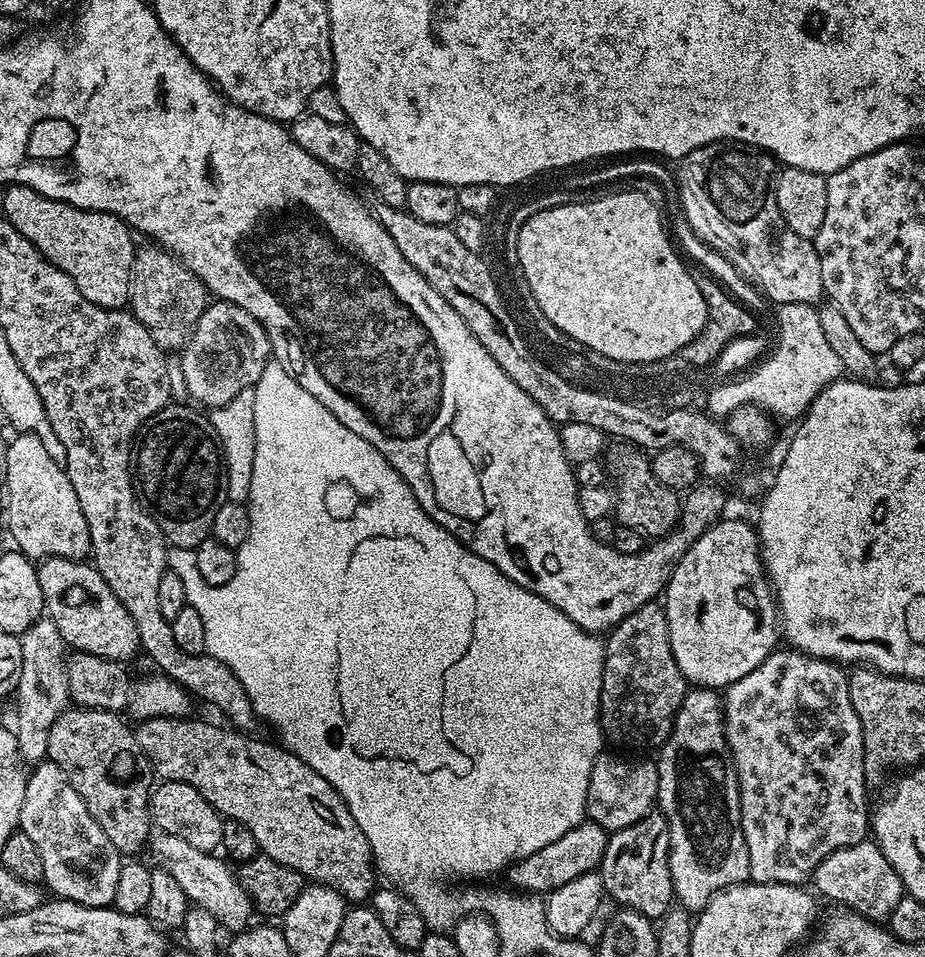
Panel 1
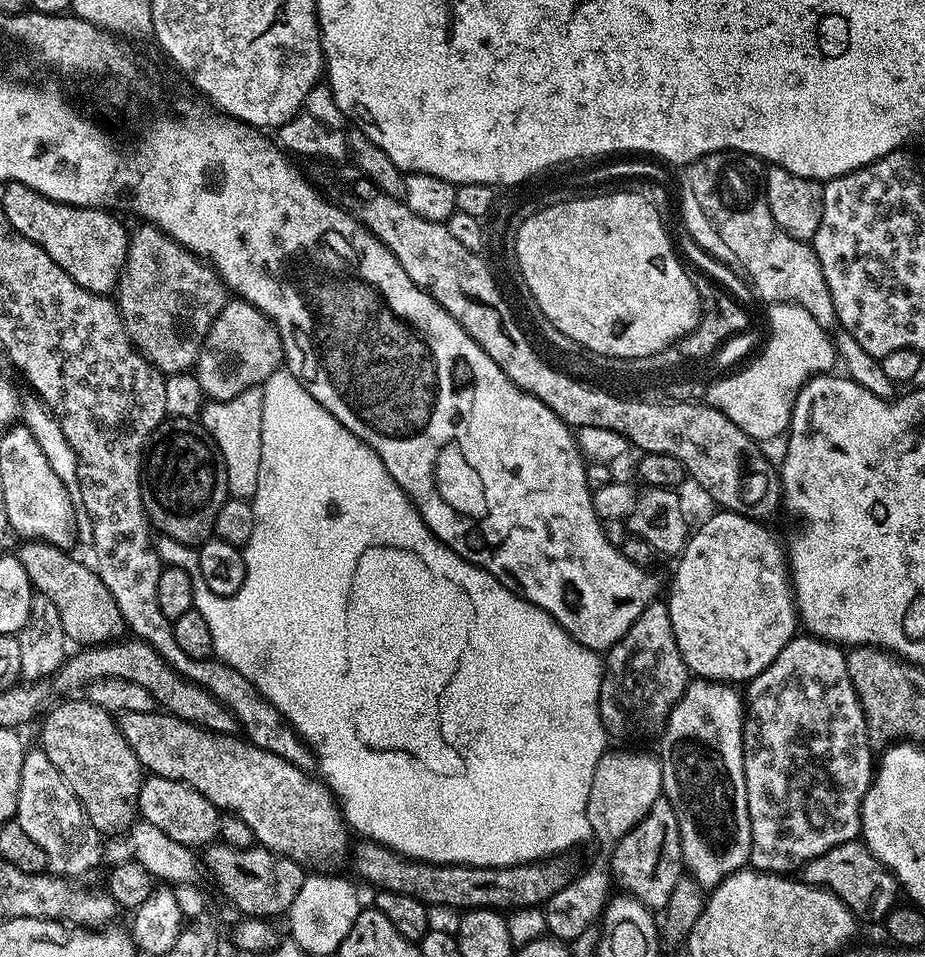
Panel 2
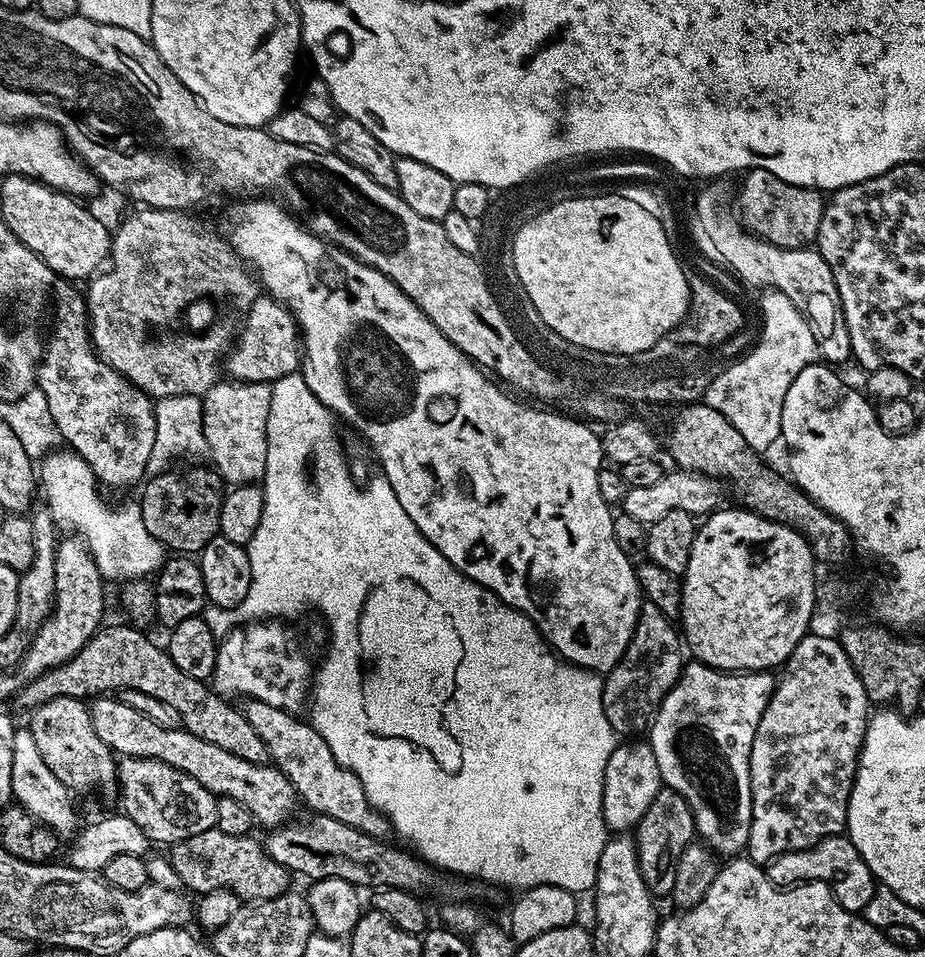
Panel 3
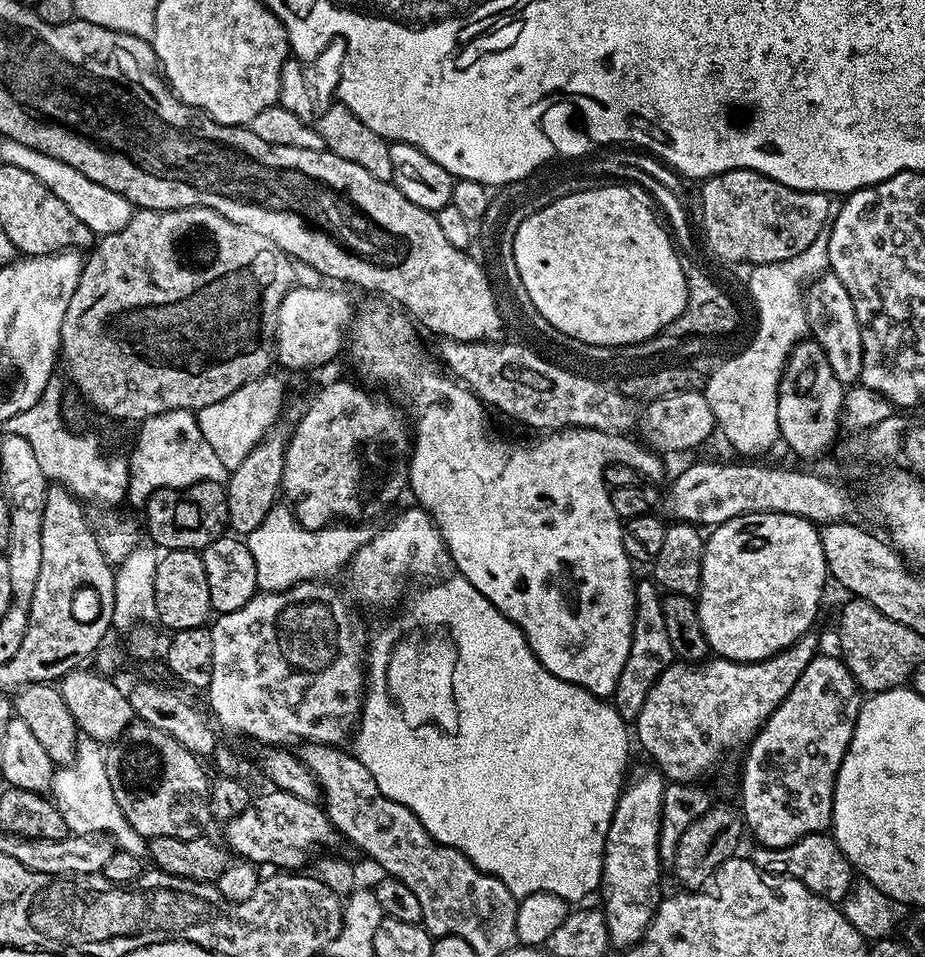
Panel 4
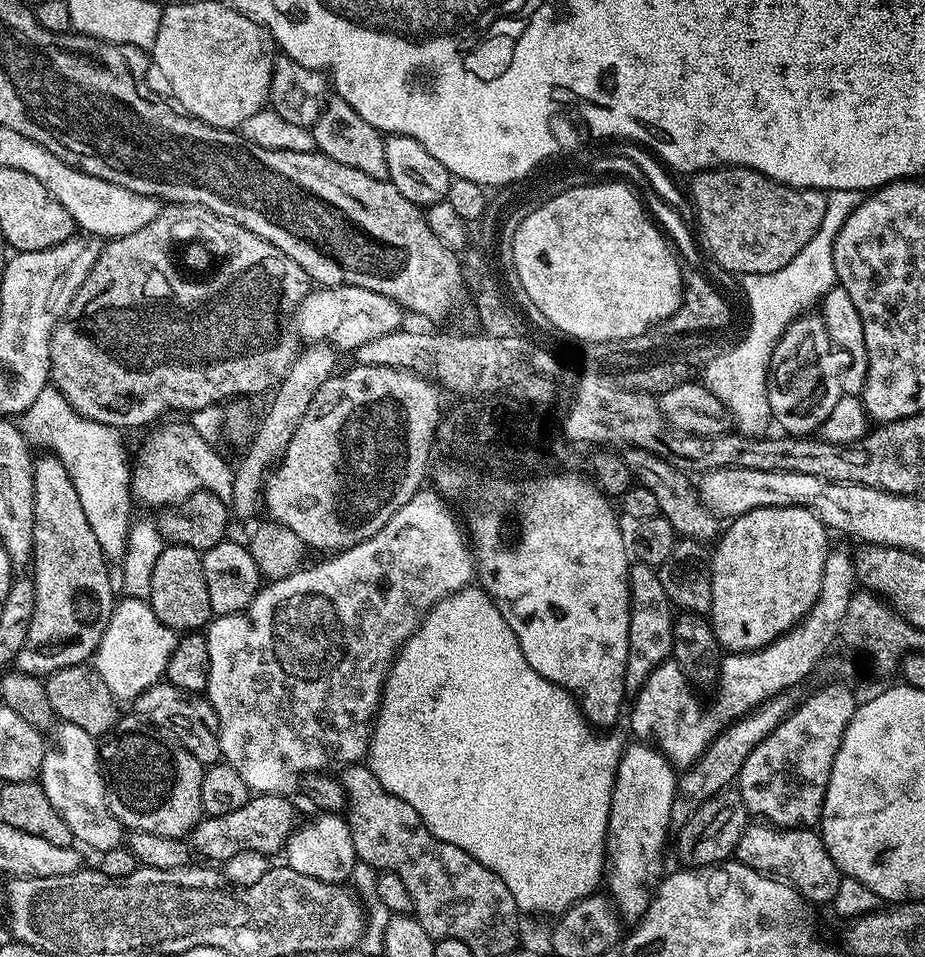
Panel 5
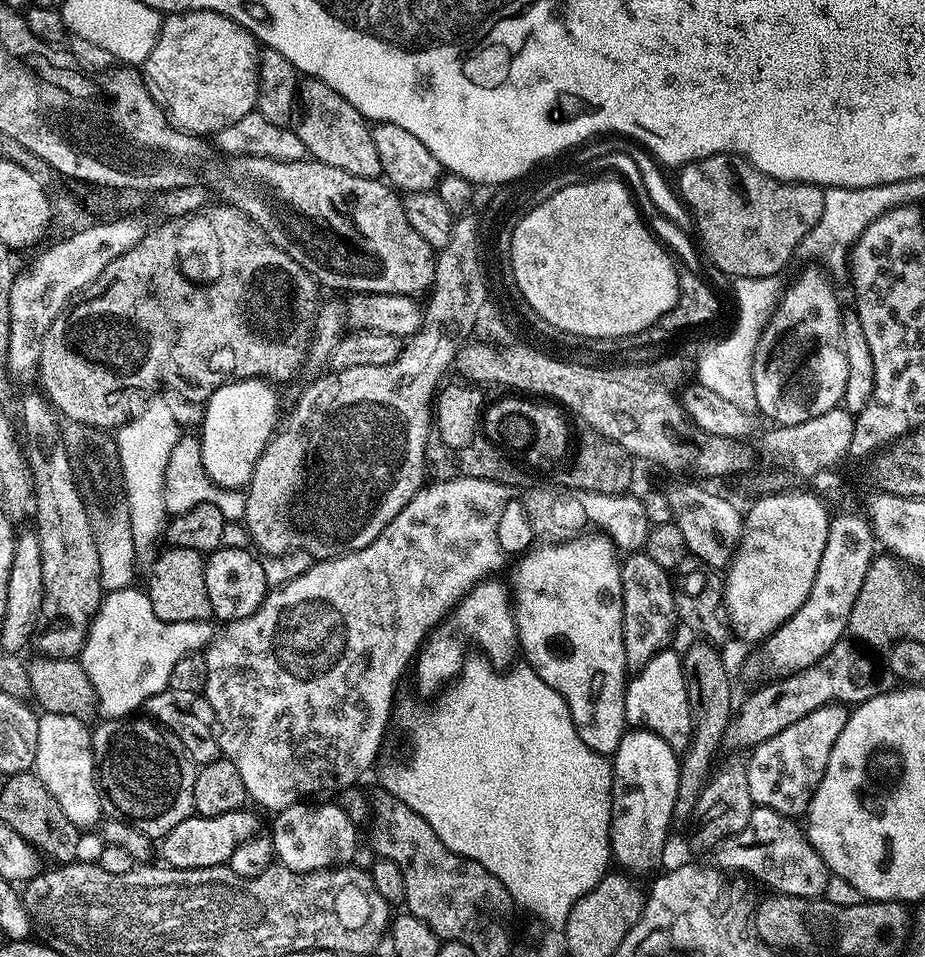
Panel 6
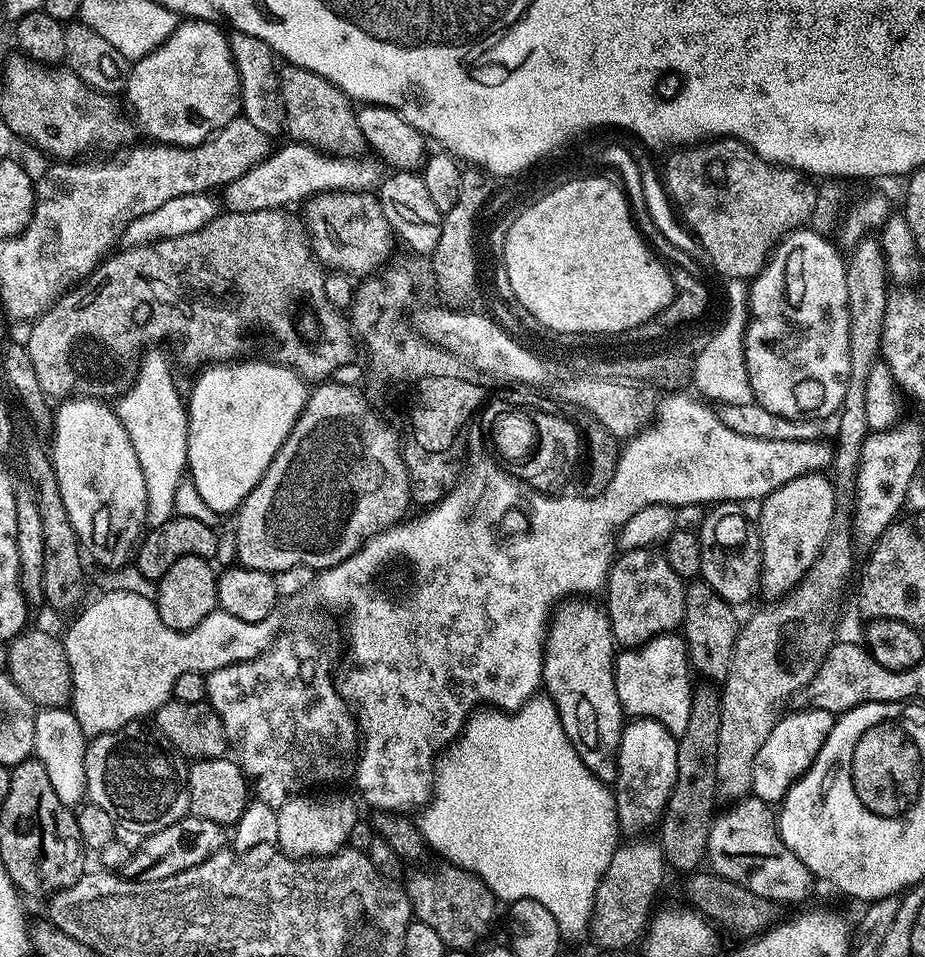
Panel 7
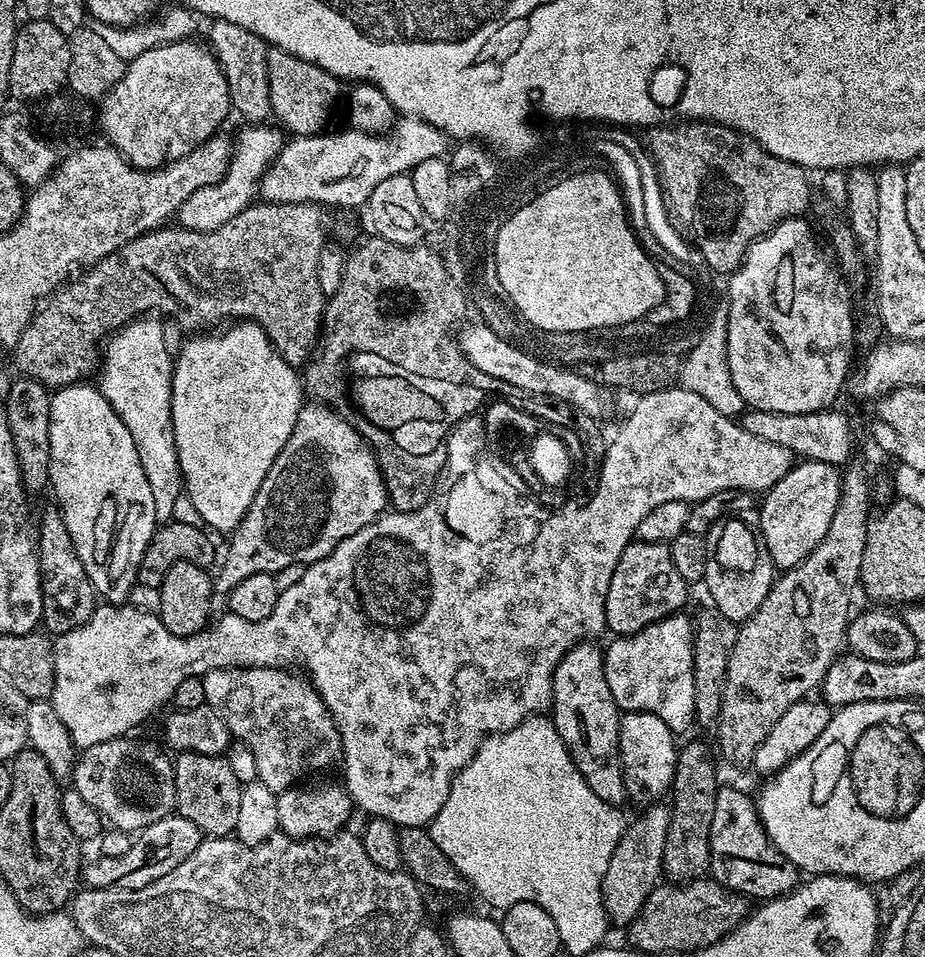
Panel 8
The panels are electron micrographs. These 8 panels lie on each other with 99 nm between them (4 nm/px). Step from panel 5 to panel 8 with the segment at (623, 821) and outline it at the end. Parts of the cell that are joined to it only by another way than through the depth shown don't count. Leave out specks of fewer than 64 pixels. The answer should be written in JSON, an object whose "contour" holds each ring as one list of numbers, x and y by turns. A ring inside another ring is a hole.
{"contour":[[625,712,620,718,620,767,624,770,624,790,629,801,651,806,669,795,676,773,677,737,649,712]]}

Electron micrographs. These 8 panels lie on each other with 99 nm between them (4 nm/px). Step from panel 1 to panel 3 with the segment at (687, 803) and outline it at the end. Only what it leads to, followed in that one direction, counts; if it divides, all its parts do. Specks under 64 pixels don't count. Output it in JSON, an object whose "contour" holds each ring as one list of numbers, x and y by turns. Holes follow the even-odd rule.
{"contour":[[685,663,678,682,662,698,660,709,652,718,652,726,646,733,654,757,658,760,661,778,686,802,692,811,696,836,720,858,732,858,743,853,750,838,752,821,752,791,750,790,750,750,754,746,754,734,758,734,758,722,776,688,777,677,766,672,721,672,709,664]]}

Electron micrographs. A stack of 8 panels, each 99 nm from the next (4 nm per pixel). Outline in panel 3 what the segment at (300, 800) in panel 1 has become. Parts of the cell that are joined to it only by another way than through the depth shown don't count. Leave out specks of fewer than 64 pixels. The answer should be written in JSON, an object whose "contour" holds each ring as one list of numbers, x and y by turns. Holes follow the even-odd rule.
{"contour":[[101,694,91,701,89,714,93,720,95,733,102,738,102,742,111,748,117,757,154,758,166,762,170,766,174,766,174,770,182,770,186,774,190,774,190,778,202,782,202,786,206,786,206,790,210,790,213,796,238,798,238,802,242,802,242,806,246,806,246,810,252,812,253,821,257,825,265,824,265,829,271,830,281,824,289,823,290,817,293,815,291,812,295,810,296,804,298,805,294,786,280,772,280,769,271,763,242,762,242,758,230,754,227,750,213,746,211,742,202,742,202,738,190,734,182,726,178,728,158,726,158,722,154,722,154,718,134,710,134,706,126,706,126,702,122,698,117,698,112,694]]}

